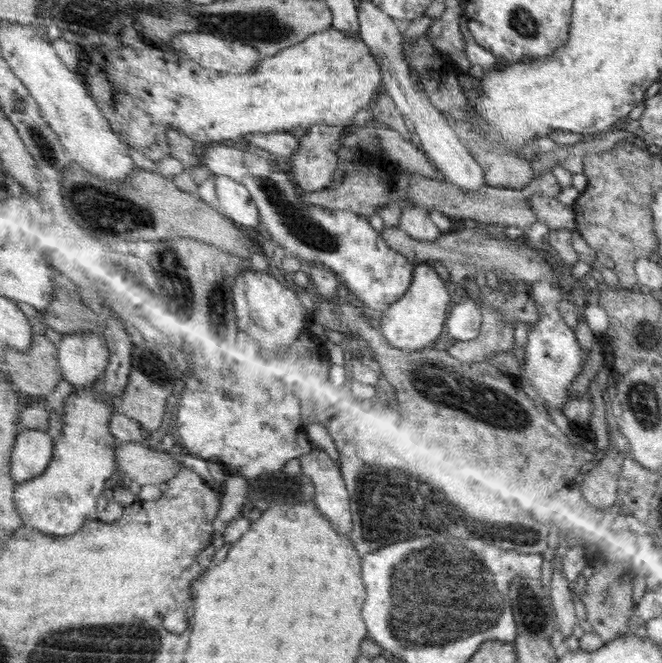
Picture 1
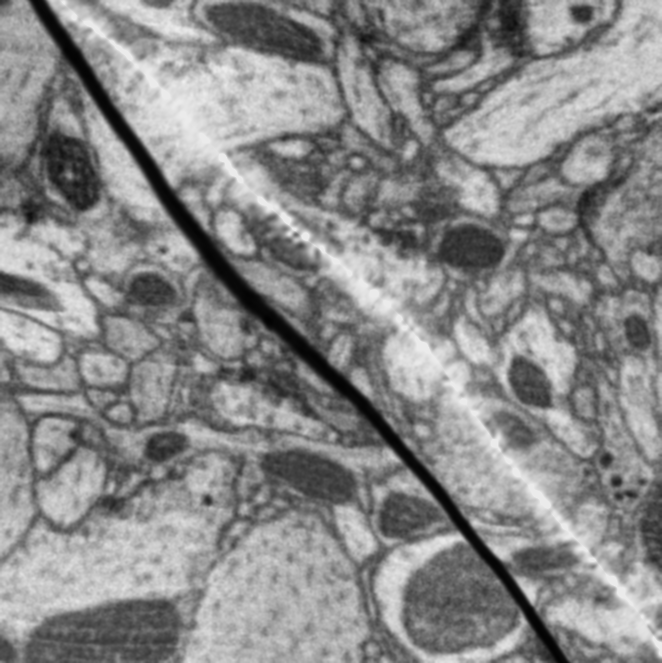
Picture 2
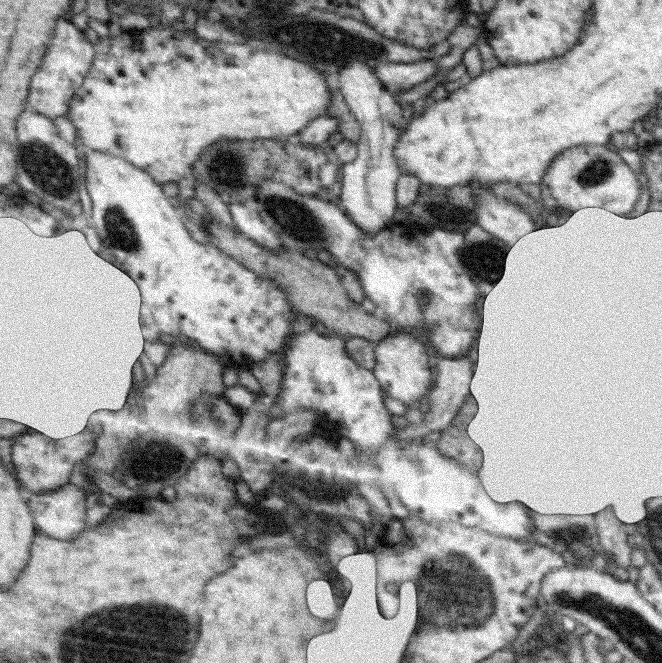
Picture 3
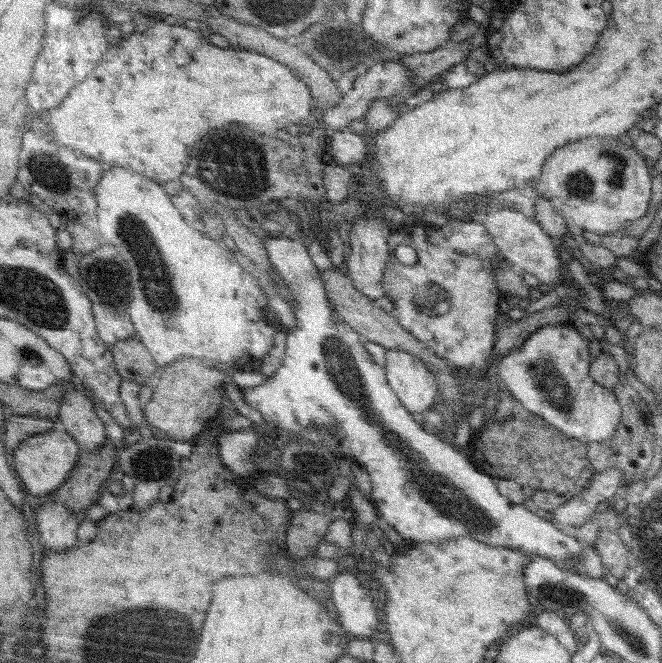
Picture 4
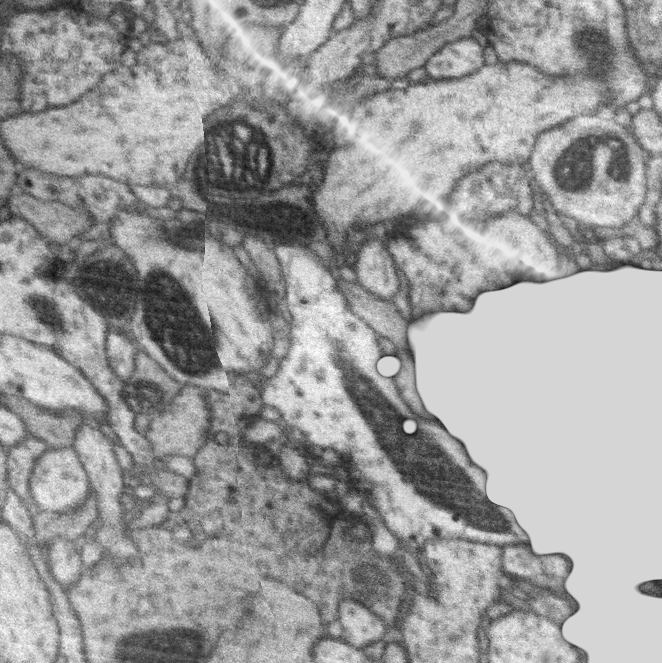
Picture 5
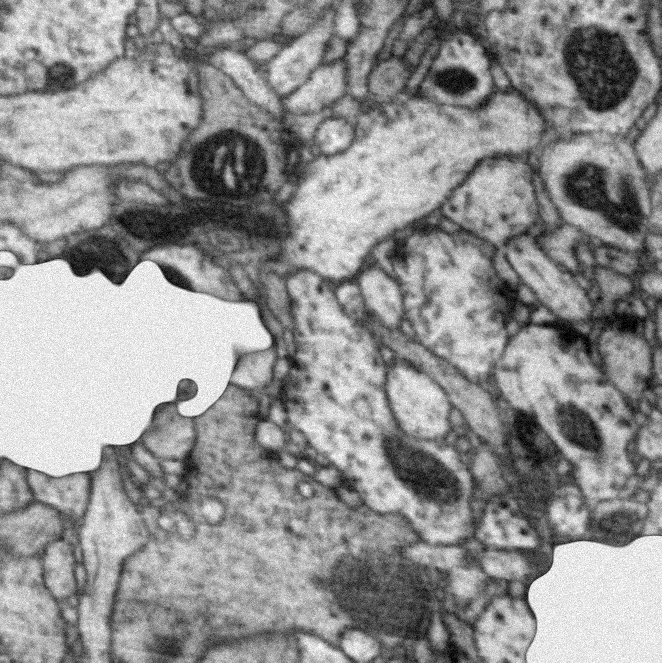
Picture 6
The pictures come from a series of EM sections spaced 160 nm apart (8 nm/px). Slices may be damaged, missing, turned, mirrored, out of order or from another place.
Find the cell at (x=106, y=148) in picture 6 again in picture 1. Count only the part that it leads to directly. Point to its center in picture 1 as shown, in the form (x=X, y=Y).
(x=322, y=78)

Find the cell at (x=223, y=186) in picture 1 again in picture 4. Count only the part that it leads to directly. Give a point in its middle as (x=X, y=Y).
(x=329, y=393)

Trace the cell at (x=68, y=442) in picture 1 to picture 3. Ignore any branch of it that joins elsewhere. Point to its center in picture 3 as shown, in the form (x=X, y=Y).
(x=61, y=515)

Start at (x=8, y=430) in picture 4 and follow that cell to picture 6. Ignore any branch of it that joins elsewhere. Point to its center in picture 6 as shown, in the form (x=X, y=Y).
(x=12, y=493)

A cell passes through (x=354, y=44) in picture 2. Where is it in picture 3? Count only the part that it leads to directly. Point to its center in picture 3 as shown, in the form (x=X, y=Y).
(x=368, y=193)

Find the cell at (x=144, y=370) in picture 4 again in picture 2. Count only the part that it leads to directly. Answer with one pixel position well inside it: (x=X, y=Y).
(x=128, y=338)

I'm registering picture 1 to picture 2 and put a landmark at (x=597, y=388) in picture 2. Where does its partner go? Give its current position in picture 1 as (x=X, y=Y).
(x=605, y=383)

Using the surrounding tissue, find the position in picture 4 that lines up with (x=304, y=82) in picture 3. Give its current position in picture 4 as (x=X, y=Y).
(x=310, y=83)

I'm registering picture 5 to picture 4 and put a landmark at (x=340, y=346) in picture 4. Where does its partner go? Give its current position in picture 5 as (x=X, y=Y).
(x=343, y=339)

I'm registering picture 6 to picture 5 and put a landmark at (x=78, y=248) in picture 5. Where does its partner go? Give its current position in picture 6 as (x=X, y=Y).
(x=72, y=234)

